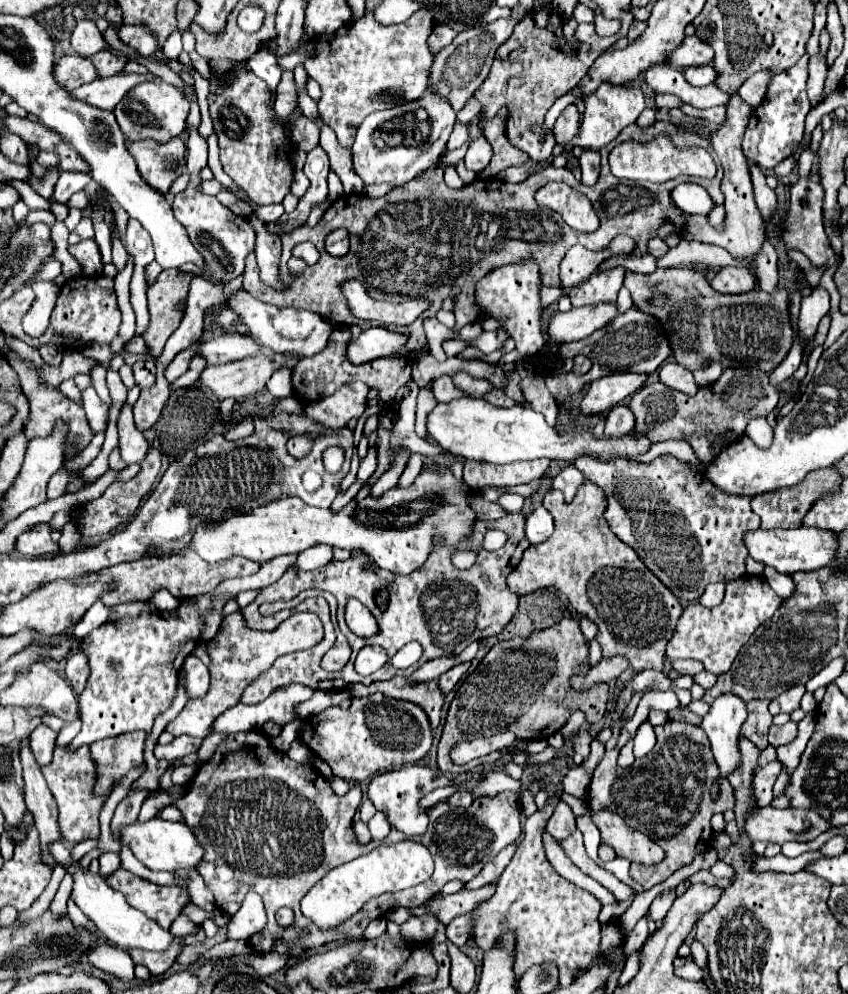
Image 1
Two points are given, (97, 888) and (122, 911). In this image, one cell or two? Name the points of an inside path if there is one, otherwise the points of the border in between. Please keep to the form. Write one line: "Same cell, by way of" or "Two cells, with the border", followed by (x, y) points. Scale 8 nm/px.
Same cell, by way of (107, 899)

